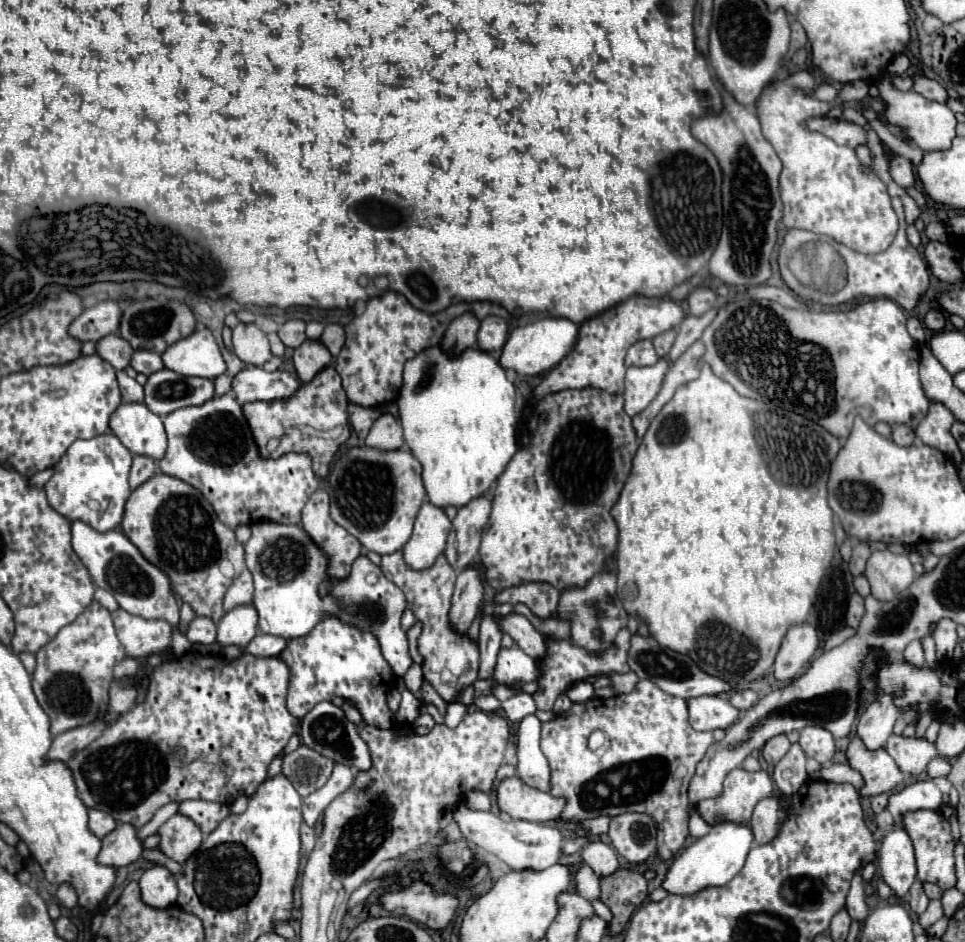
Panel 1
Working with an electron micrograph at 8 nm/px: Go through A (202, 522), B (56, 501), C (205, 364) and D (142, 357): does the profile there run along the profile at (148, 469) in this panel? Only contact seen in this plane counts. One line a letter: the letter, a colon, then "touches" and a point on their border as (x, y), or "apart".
A: touches (145, 481)
B: touches (129, 472)
C: apart
D: apart

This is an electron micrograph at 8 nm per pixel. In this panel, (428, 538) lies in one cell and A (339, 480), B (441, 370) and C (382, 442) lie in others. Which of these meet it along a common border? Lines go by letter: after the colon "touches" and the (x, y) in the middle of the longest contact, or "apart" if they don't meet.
A: touches (413, 524)
B: touches (433, 504)
C: apart

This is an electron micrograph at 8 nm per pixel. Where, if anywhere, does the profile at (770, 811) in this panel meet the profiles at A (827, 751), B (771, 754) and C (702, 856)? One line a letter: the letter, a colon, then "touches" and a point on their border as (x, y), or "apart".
A: apart
B: apart
C: touches (751, 833)

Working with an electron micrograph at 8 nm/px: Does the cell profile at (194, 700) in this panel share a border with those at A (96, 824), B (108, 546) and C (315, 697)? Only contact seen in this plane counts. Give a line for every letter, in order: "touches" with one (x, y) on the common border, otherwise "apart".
A: touches (105, 813)
B: touches (182, 654)
C: touches (287, 689)

